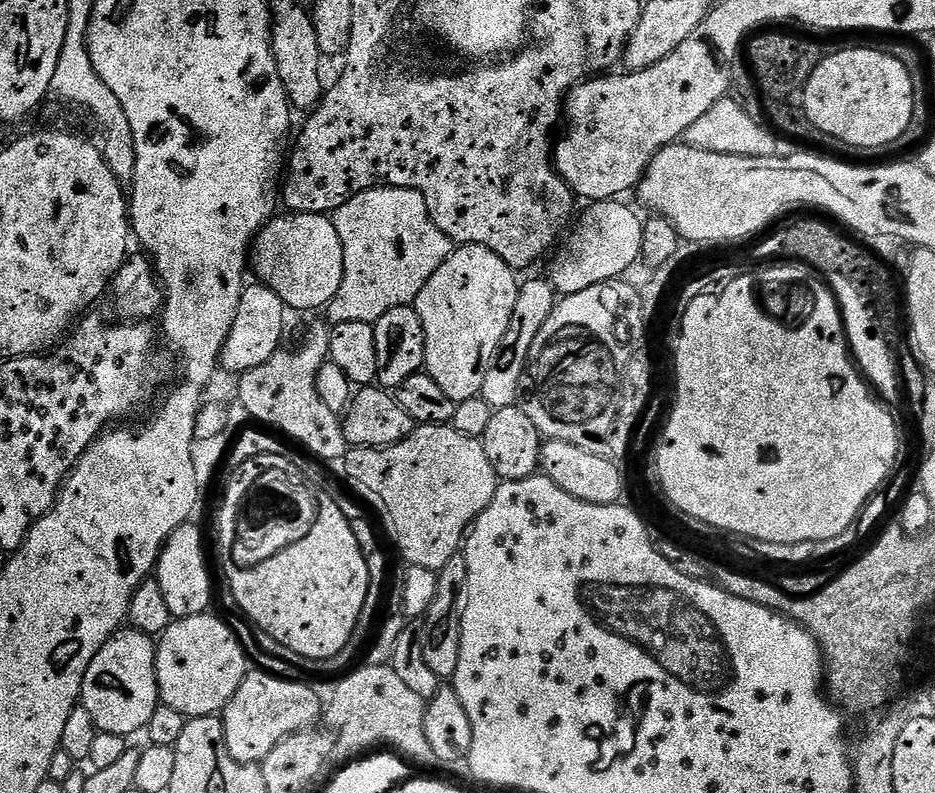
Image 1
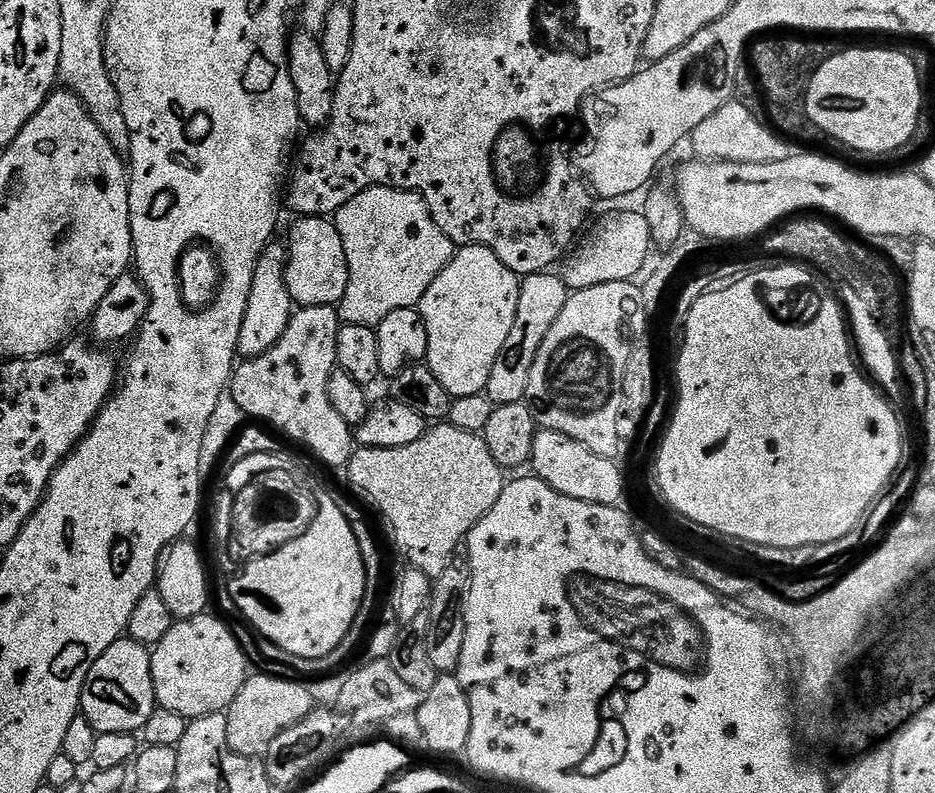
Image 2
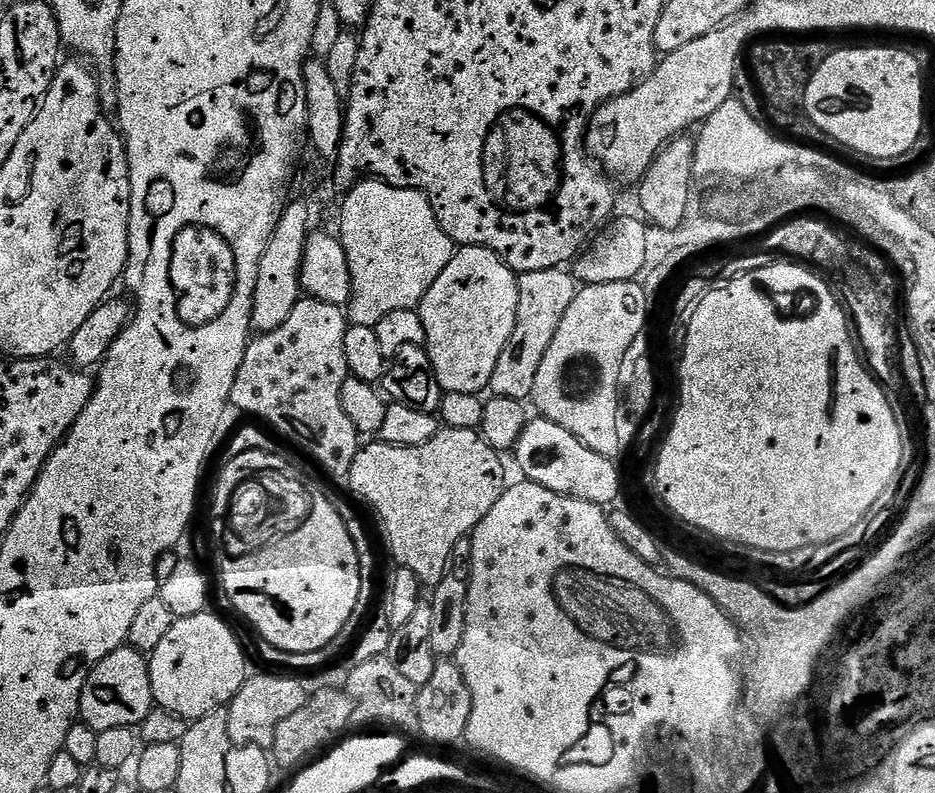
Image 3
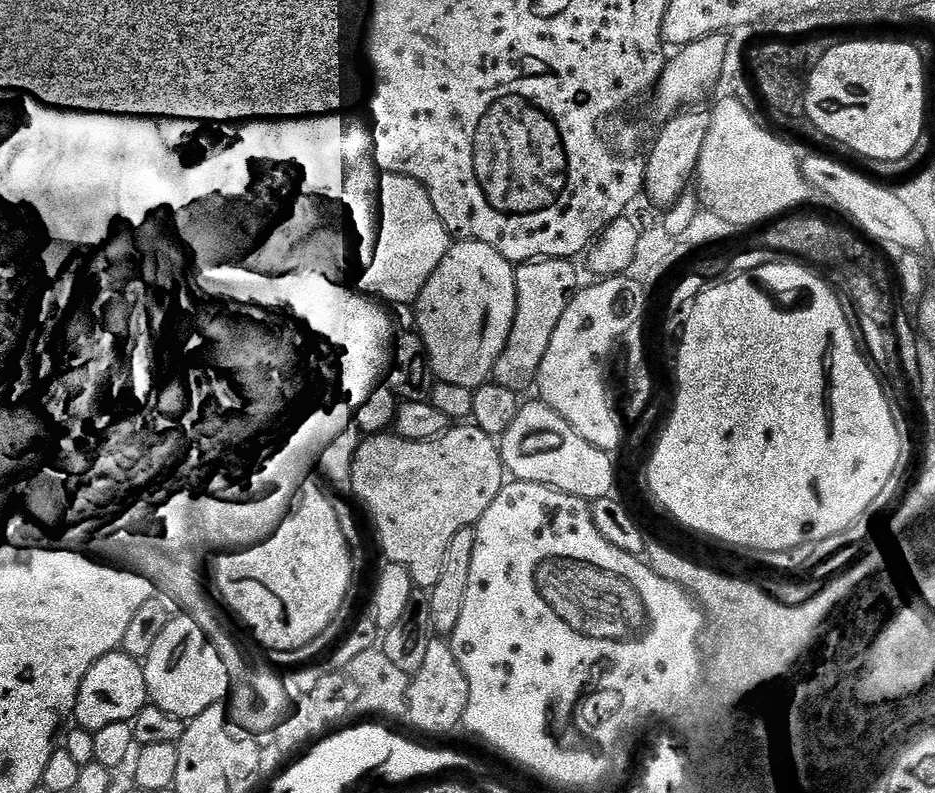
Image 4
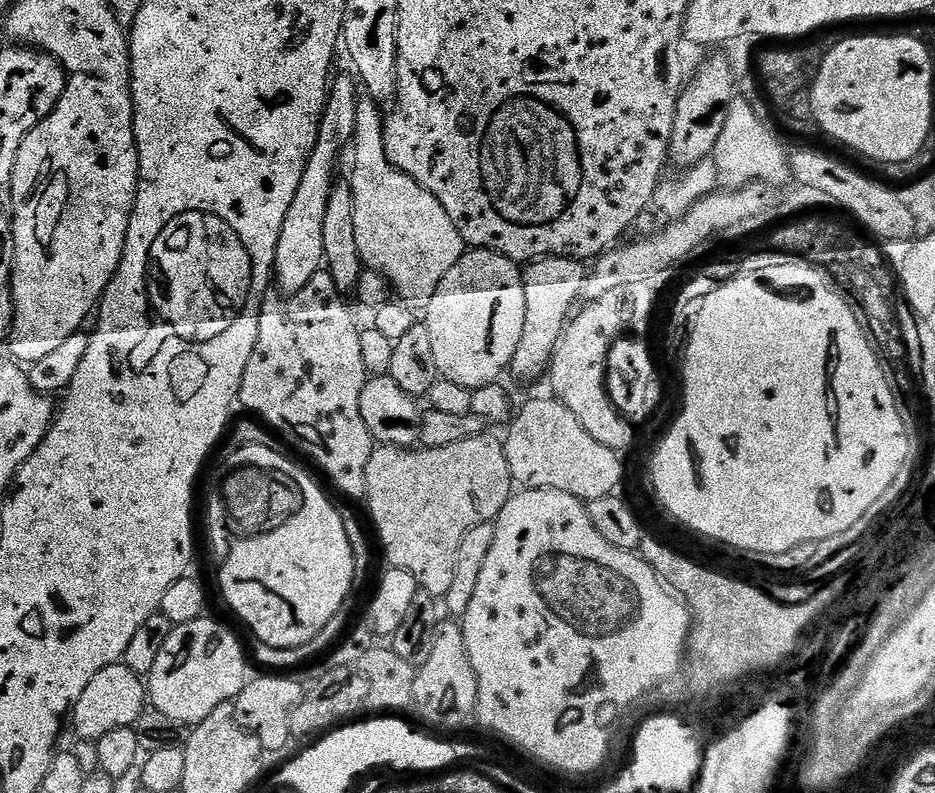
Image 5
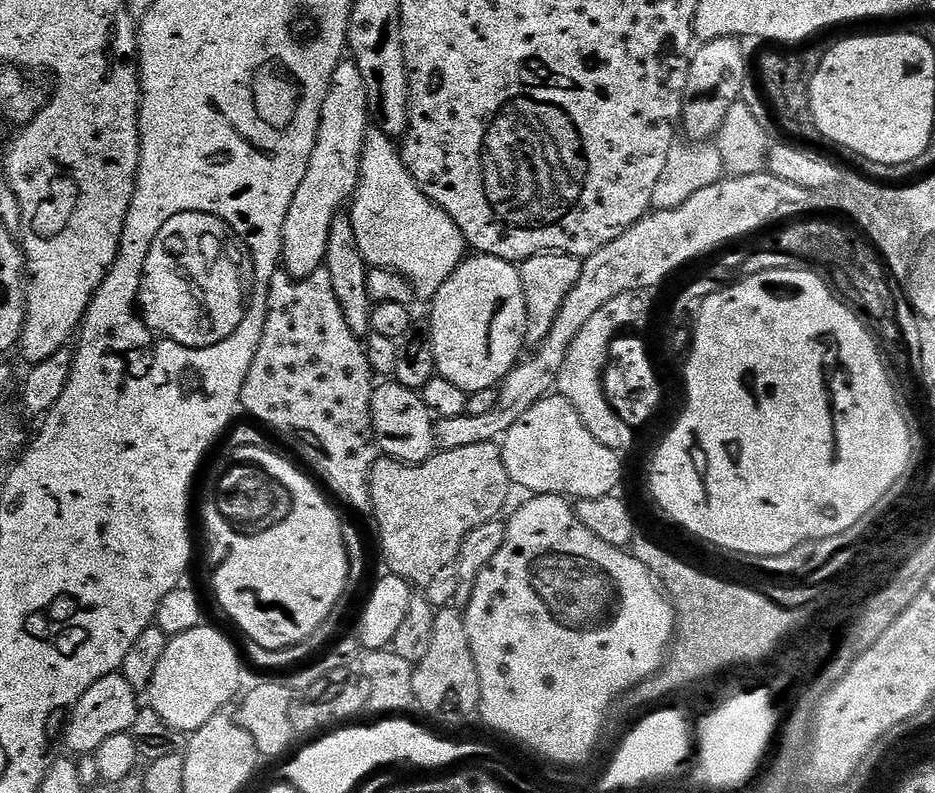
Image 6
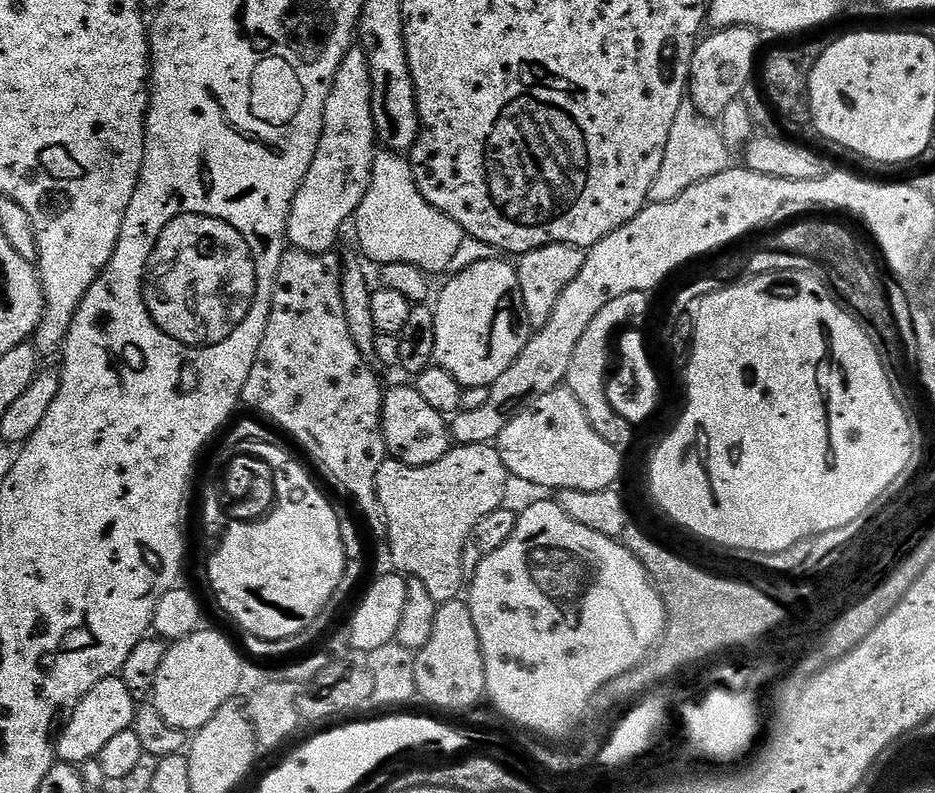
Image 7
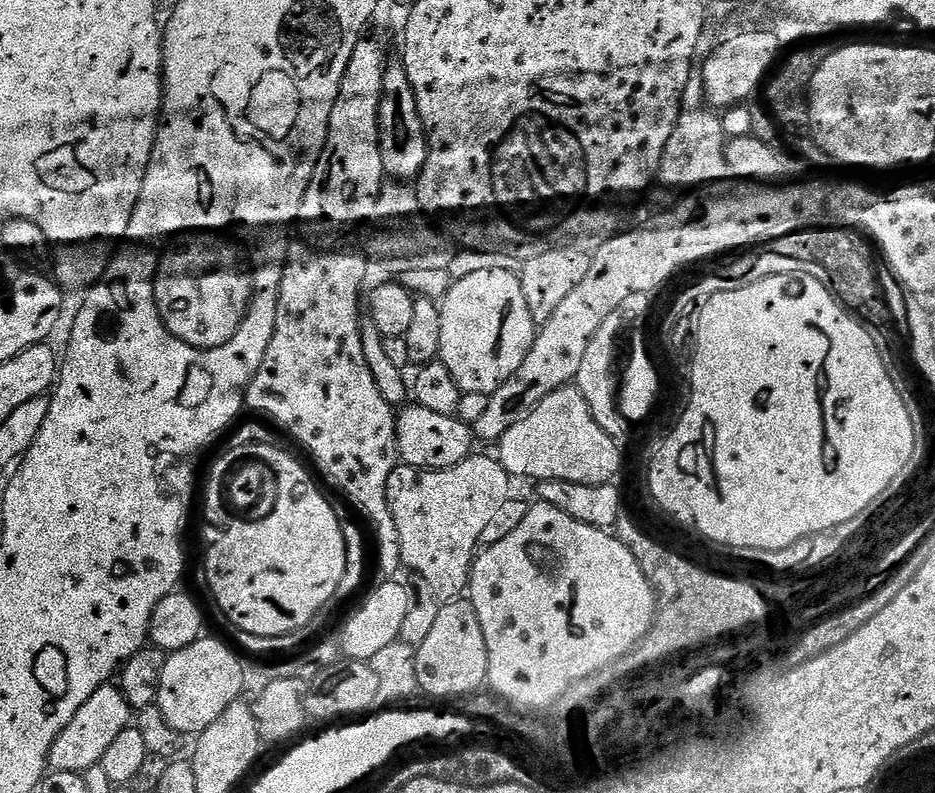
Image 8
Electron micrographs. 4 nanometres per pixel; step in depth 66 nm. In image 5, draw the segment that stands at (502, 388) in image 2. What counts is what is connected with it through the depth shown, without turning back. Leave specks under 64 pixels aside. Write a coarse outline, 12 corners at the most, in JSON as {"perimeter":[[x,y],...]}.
{"perimeter":[[546,256],[523,269],[526,323],[510,372],[547,373],[586,268]]}

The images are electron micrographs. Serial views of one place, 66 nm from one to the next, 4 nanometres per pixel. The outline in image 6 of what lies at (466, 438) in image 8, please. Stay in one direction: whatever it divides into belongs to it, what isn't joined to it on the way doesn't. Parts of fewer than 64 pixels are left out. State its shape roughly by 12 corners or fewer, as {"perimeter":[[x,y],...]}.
{"perimeter":[[417,389],[372,390],[376,447],[403,464],[436,455],[436,420]]}

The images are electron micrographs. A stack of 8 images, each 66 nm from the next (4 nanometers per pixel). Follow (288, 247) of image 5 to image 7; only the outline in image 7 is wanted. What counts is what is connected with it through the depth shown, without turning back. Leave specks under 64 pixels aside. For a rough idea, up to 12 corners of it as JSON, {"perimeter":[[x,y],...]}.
{"perimeter":[[349,48],[287,243],[331,252],[378,151],[370,66]]}

